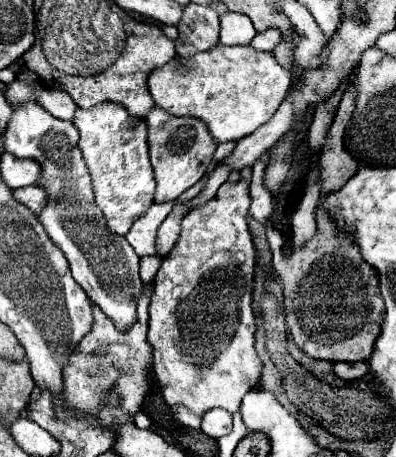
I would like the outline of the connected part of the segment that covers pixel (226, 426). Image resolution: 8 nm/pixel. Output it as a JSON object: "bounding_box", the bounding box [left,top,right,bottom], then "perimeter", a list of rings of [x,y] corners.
{"bounding_box":[201,408,231,438],"perimeter":[[[219,408],[205,412],[203,422],[201,422],[201,430],[211,438],[225,436],[227,432],[231,432],[231,414],[225,410],[219,410]]]}

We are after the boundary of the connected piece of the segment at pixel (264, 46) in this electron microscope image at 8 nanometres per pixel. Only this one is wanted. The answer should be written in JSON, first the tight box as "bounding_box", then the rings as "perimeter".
{"bounding_box":[251,30,281,52],"perimeter":[[[265,30],[263,34],[257,34],[253,40],[251,40],[251,48],[255,48],[255,50],[265,50],[265,52],[271,52],[273,50],[273,46],[277,44],[277,42],[281,42],[281,32],[277,32],[277,30]]]}

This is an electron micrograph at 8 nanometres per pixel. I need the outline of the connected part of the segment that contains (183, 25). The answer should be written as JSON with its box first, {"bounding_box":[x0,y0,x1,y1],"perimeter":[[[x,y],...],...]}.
{"bounding_box":[175,4,219,58],"perimeter":[[[187,4],[177,30],[179,38],[175,40],[175,50],[181,58],[211,50],[219,44],[219,16],[211,6]]]}

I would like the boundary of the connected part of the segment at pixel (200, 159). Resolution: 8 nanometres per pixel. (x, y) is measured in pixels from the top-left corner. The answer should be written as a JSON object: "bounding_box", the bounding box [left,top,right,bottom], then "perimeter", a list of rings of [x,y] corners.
{"bounding_box":[145,108,217,202],"perimeter":[[[153,108],[147,114],[145,122],[149,128],[149,154],[157,182],[155,202],[175,202],[189,186],[205,176],[215,160],[217,142],[213,140],[207,124],[203,124],[203,120],[199,118],[175,118],[161,108]]]}

